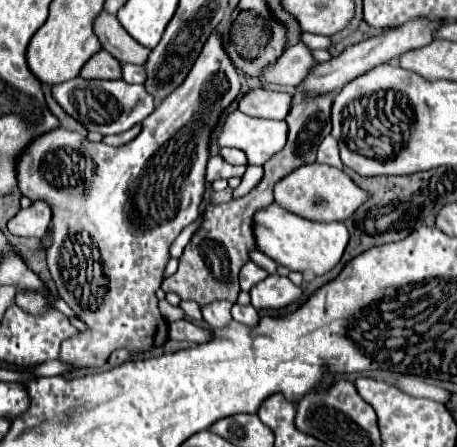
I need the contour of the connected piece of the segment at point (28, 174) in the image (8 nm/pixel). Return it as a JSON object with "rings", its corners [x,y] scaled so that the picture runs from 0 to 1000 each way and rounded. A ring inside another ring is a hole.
{"rings":[[[464,74],[464,83],[460,83],[460,87],[451,92],[451,101],[446,101],[438,128],[429,132],[420,159],[416,159],[411,172],[403,177],[403,186],[398,186],[394,195],[385,195],[385,199],[381,199],[381,204],[341,239],[341,248],[315,271],[315,289],[311,289],[311,298],[306,298],[293,315],[284,315],[284,320],[276,320],[276,324],[263,324],[263,329],[241,329],[241,324],[232,324],[232,320],[193,315],[184,302],[175,302],[175,298],[166,298],[166,293],[149,293],[149,289],[127,284],[127,293],[109,293],[109,302],[92,302],[92,311],[79,311],[79,315],[66,324],[66,338],[57,338],[57,347],[48,347],[48,365],[39,365],[39,423],[44,423],[48,436],[57,436],[61,445],[70,445],[70,450],[92,445],[92,450],[101,450],[101,454],[114,463],[114,512],[109,512],[109,548],[105,548],[105,557],[101,557],[101,575],[103,595],[123,633],[129,664],[158,689],[162,678],[158,678],[158,669],[149,669],[151,649],[136,624],[133,602],[127,595],[127,575],[133,570],[136,544],[140,544],[140,535],[144,535],[153,521],[179,521],[182,517],[190,517],[199,530],[206,530],[210,553],[219,557],[219,570],[223,570],[225,606],[236,629],[236,655],[232,655],[228,673],[214,682],[208,696],[201,696],[195,689],[179,691],[177,687],[160,691],[168,709],[193,727],[193,740],[179,740],[179,745],[166,749],[162,758],[149,758],[144,767],[136,767],[136,808],[158,812],[158,817],[166,817],[166,821],[223,821],[223,817],[232,812],[232,803],[241,799],[241,790],[254,785],[258,776],[284,776],[289,794],[298,794],[298,790],[306,790],[306,785],[328,785],[328,781],[337,781],[337,776],[350,776],[350,772],[359,772],[359,763],[368,758],[368,723],[363,723],[363,714],[359,714],[359,709],[350,705],[350,696],[346,696],[341,651],[350,647],[350,633],[354,633],[354,624],[359,624],[359,602],[363,602],[363,593],[368,593],[368,584],[372,584],[372,548],[376,548],[381,535],[394,526],[394,517],[398,517],[407,503],[416,503],[416,499],[438,481],[438,454],[442,454],[446,423],[451,423],[451,365],[455,365],[455,356],[460,356],[460,306],[464,306],[468,289],[477,284],[481,262],[490,257],[495,239],[503,239],[503,230],[516,226],[521,213],[525,213],[521,163],[516,163],[512,145],[503,141],[499,123],[490,119],[477,74]],[[144,333],[166,333],[166,338],[162,338],[162,347],[131,347],[131,338],[140,342]],[[127,347],[131,347],[131,396],[127,396],[127,414],[131,414],[131,418],[153,418],[153,427],[127,427],[127,418],[118,418],[118,391],[127,391],[127,365],[118,365],[118,356],[127,356]]]}

